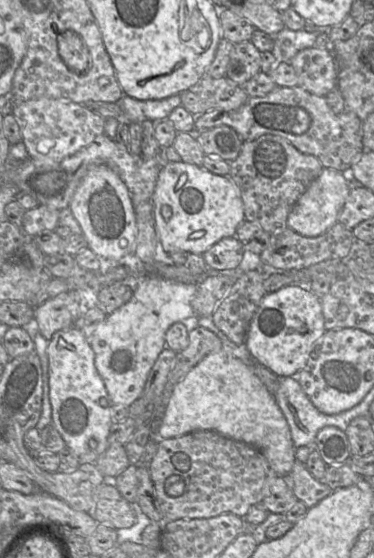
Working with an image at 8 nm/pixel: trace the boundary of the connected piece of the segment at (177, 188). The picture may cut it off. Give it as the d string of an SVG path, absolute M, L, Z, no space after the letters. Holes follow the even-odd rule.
M183 161L163 164L152 203L156 234L169 254L184 252L203 255L221 239L235 236L238 226L245 220L240 190L229 175L216 175L201 166ZM163 205L171 208L169 218L162 215Z

